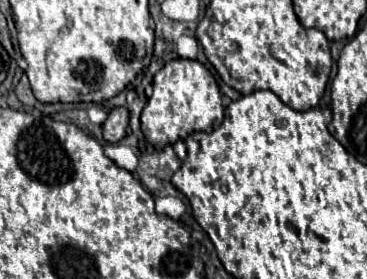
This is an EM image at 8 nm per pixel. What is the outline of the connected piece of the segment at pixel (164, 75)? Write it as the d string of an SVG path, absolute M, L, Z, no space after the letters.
M170 59L152 81L152 97L142 111L142 131L146 139L162 149L174 145L178 139L186 139L194 131L214 131L224 121L224 107L220 101L220 89L214 75L206 65L192 59Z

